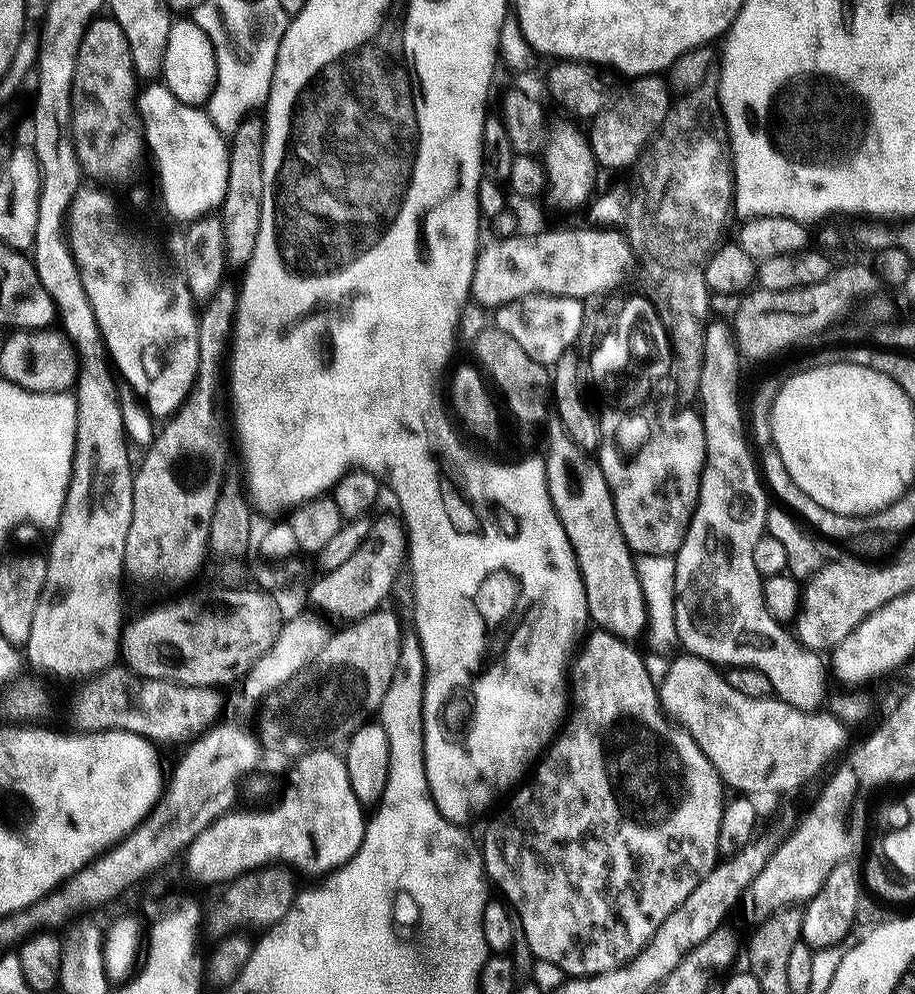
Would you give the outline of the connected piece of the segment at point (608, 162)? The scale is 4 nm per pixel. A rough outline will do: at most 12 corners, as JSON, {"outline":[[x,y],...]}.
{"outline":[[638,76],[586,128],[601,169],[631,169],[672,105]]}

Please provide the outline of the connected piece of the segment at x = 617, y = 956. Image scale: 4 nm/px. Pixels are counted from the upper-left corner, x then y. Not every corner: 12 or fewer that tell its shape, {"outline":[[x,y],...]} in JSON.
{"outline":[[627,640],[489,822],[535,959],[619,967],[718,863],[726,788]]}

